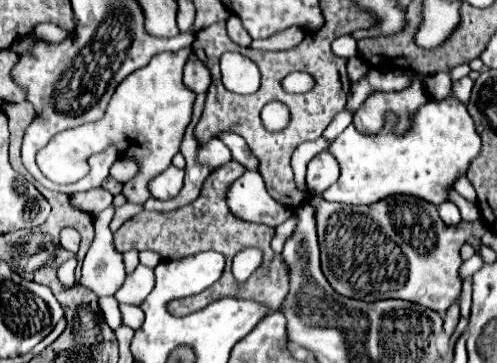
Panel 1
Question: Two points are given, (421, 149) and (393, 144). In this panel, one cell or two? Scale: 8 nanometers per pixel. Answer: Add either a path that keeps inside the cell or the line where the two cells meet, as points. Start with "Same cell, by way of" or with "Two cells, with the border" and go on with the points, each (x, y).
Same cell, by way of (407, 144)

